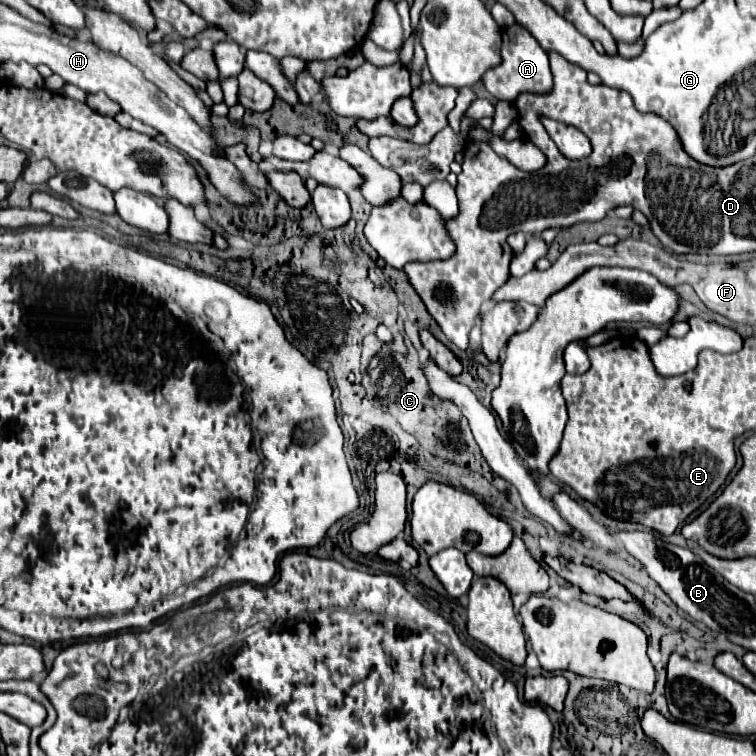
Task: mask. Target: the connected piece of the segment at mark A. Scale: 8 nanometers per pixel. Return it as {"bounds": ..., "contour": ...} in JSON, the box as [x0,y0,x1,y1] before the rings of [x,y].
{"bounds":[483,25,553,101],"contour":[[[513,25],[511,33],[503,32],[501,45],[501,61],[497,67],[491,67],[485,75],[483,75],[483,83],[487,87],[487,91],[501,101],[515,101],[515,97],[523,91],[531,91],[531,93],[549,93],[553,87],[553,75],[549,69],[549,59],[547,59],[547,51],[535,41],[535,37],[531,37],[531,33],[527,33],[525,27],[521,25]]]}

